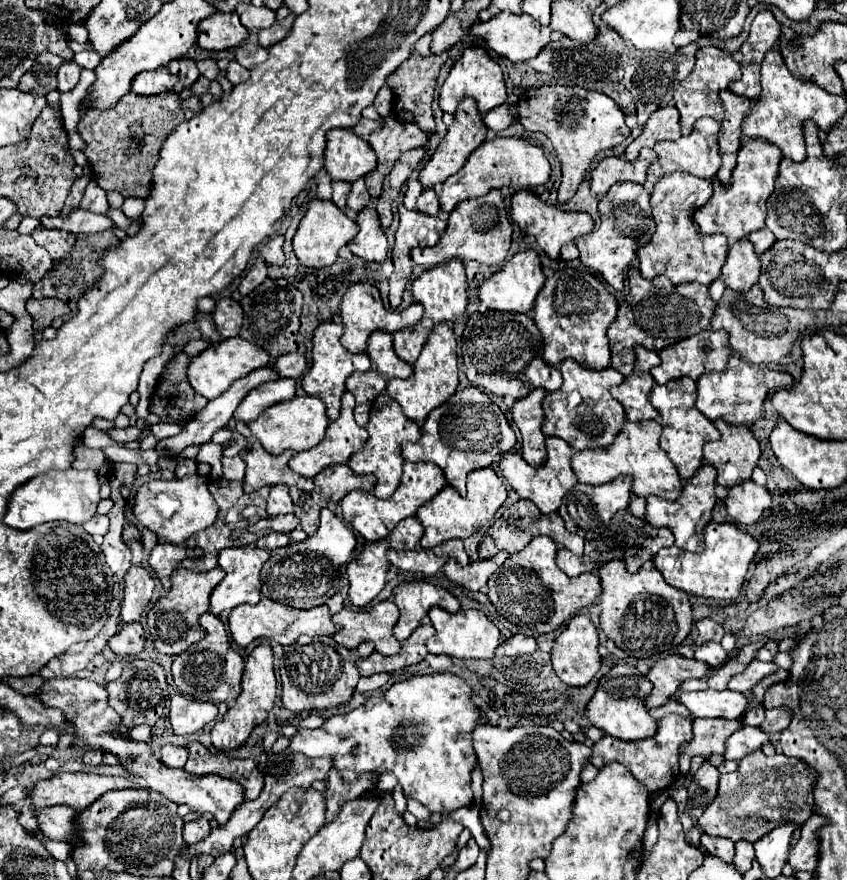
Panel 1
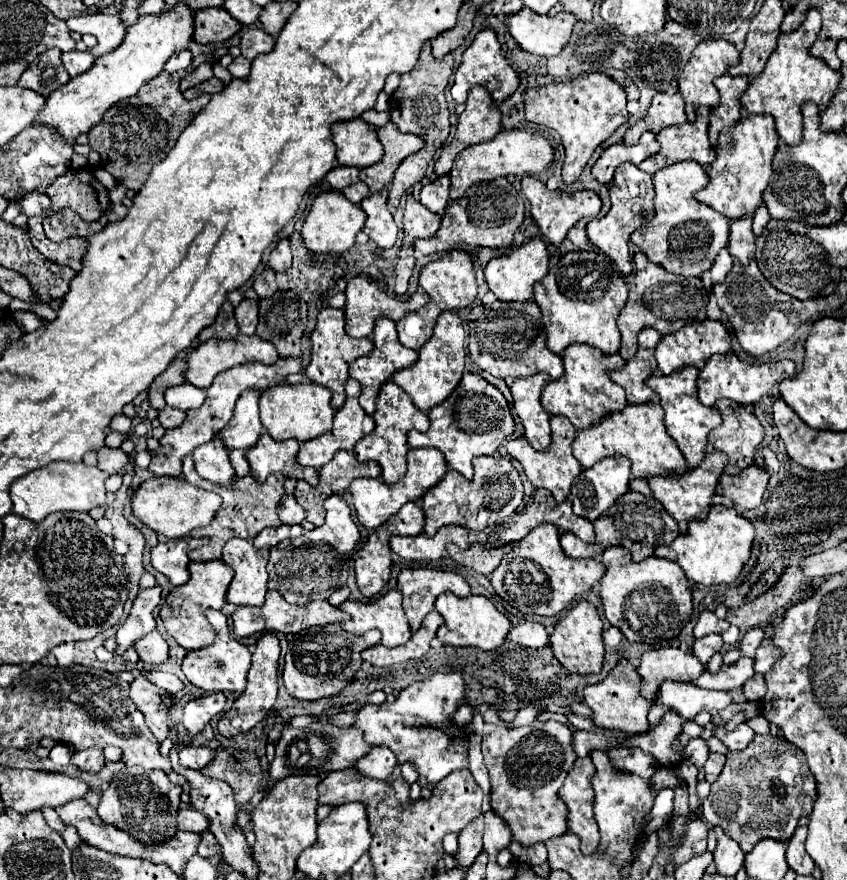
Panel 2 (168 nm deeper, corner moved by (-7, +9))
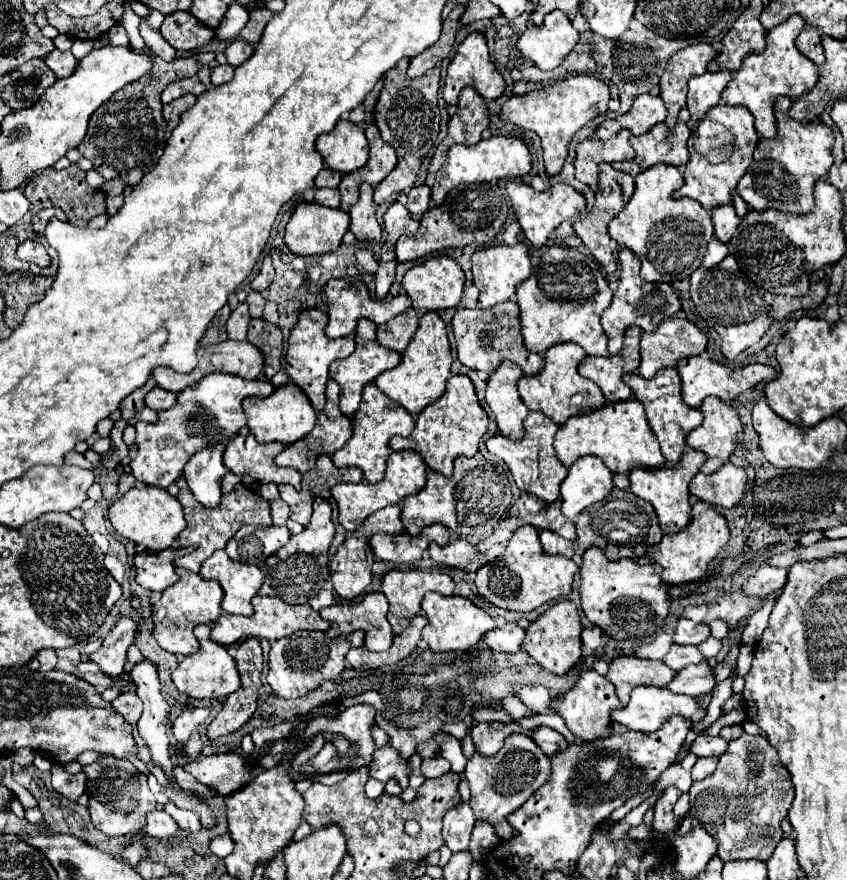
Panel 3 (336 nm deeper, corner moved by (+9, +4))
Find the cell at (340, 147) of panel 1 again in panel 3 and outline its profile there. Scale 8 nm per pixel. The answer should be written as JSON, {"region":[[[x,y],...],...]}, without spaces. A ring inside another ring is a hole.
{"region":[[[340,119],[336,127],[316,139],[316,149],[328,167],[340,173],[356,171],[368,161],[368,141],[364,129]]]}

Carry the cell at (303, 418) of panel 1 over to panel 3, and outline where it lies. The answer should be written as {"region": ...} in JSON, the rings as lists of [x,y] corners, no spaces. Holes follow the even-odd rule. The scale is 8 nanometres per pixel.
{"region":[[[288,383],[284,387],[274,389],[268,397],[258,399],[258,397],[246,397],[242,401],[244,413],[248,417],[248,429],[250,433],[260,441],[260,443],[270,443],[270,441],[278,441],[278,443],[294,443],[298,439],[302,439],[306,433],[310,433],[316,425],[316,411],[312,407],[312,403],[308,401],[308,397],[300,391],[300,387],[296,387],[294,383]]]}

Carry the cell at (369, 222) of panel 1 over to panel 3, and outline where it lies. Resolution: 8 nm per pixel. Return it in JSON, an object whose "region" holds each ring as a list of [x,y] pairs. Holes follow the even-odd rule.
{"region":[[[368,183],[360,185],[360,199],[358,199],[358,203],[348,207],[350,231],[362,243],[380,241],[380,237],[382,237],[382,229],[380,229],[380,225],[376,221],[372,191],[374,191],[372,185],[368,185]]]}

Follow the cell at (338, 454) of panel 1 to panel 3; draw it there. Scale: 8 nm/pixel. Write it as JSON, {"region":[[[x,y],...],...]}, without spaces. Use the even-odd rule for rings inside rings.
{"region":[[[330,379],[328,381],[328,387],[326,387],[326,407],[318,413],[318,421],[316,421],[316,427],[300,441],[292,443],[292,445],[286,445],[286,449],[274,459],[278,467],[292,467],[300,473],[306,473],[308,469],[312,469],[312,465],[316,463],[316,459],[320,455],[334,455],[334,451],[338,451],[340,447],[344,447],[344,443],[352,437],[352,421],[350,417],[346,417],[340,409],[338,409],[338,401],[340,401],[340,385]]]}

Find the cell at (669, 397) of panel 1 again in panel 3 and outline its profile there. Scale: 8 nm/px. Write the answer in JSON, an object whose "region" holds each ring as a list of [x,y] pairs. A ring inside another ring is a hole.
{"region":[[[660,369],[652,379],[644,379],[638,373],[626,373],[622,379],[632,389],[634,397],[644,405],[648,423],[650,423],[650,427],[652,427],[658,443],[660,443],[662,455],[666,457],[666,461],[670,465],[674,465],[676,461],[680,461],[680,457],[684,453],[688,433],[702,425],[702,413],[698,409],[688,407],[682,401],[682,395],[680,395],[682,383],[680,383],[678,371],[676,369]]]}

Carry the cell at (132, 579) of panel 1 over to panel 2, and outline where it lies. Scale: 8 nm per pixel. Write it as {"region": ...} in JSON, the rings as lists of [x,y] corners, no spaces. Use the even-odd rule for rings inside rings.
{"region":[[[160,586],[142,590],[138,598],[134,600],[134,606],[130,610],[128,620],[118,628],[116,634],[116,656],[122,656],[128,648],[132,648],[140,638],[144,638],[148,632],[156,628],[154,610],[160,604]]]}

